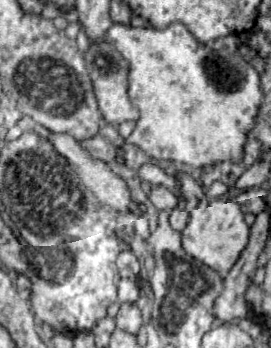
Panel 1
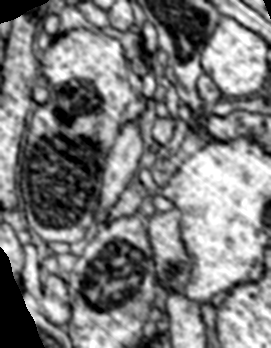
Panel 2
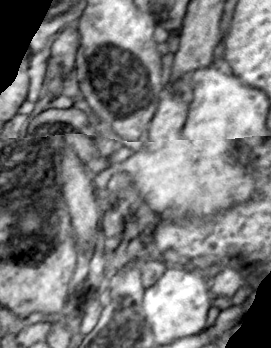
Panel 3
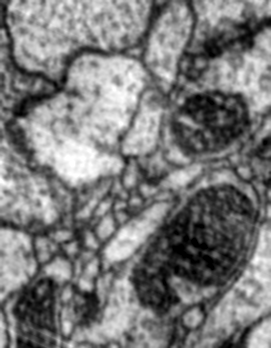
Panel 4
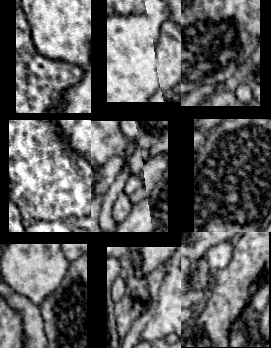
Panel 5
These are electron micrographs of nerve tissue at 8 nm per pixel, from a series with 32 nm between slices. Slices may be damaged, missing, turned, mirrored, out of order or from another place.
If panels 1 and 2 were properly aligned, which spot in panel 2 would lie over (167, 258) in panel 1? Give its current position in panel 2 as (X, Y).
(182, 55)

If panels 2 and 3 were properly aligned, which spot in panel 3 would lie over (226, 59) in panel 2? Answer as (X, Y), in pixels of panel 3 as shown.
(169, 304)

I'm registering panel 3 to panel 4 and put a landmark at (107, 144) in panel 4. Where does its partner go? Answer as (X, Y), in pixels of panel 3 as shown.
(155, 150)

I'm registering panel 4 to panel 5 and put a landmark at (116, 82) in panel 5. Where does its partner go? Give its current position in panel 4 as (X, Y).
(87, 114)

